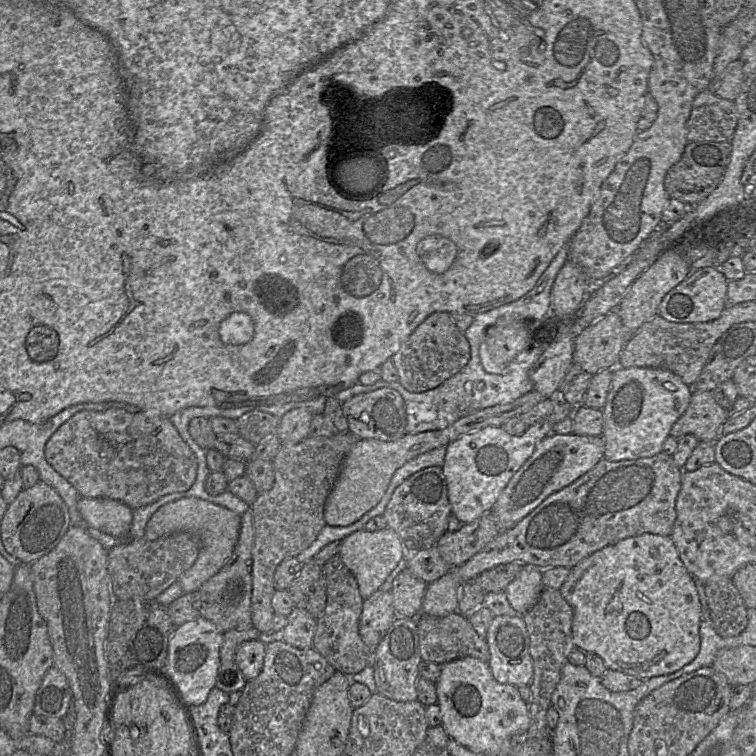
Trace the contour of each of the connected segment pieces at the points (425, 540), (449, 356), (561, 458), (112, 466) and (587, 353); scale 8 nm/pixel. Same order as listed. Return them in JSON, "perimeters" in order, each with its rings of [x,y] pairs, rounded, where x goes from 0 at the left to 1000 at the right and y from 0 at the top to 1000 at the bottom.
{"perimeters":[[[[569,616],[548,626],[522,647],[505,683],[512,689],[513,698],[522,702],[530,713],[537,734],[577,722],[591,702],[597,680],[585,618]]],[[[593,413],[569,415],[519,471],[528,497],[526,504],[537,516],[548,520],[579,512],[606,493],[620,475],[620,454]]],[[[722,577],[705,601],[675,634],[649,676],[663,702],[680,697],[712,671],[725,656],[754,642],[799,606],[800,583],[795,577]]],[[[164,541],[108,542],[83,560],[60,589],[66,616],[114,659],[156,661],[175,673],[200,667],[230,651],[245,651],[257,640],[261,608],[224,552],[201,544],[172,546]]],[[[810,410],[778,433],[765,437],[759,448],[758,480],[782,496],[798,488],[811,495],[827,455],[835,447],[816,410]]]]}

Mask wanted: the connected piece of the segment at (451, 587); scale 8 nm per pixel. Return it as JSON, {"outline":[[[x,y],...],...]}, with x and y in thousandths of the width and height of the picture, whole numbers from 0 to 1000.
{"outline":[[[597,753],[579,767],[567,771],[556,812],[589,816],[607,810],[607,779],[612,771]]]}

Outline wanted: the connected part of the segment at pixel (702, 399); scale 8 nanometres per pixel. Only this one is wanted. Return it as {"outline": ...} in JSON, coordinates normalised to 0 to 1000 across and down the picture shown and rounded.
{"outline":[[[917,517],[910,538],[886,569],[886,577],[898,581],[905,575],[918,575],[925,583],[947,583],[954,575],[954,565],[964,552],[964,545],[944,528],[943,517]]]}

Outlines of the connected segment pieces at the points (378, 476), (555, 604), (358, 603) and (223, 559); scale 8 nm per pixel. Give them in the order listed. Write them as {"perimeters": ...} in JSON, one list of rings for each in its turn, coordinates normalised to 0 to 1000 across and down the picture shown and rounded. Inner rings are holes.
{"perimeters":[[[[704,516],[684,529],[665,536],[655,536],[606,554],[586,569],[536,574],[522,583],[478,581],[456,603],[450,626],[438,647],[430,668],[429,688],[435,696],[462,696],[495,672],[505,660],[516,635],[525,620],[550,603],[571,594],[591,590],[611,575],[628,571],[646,563],[663,565],[677,553],[700,544],[721,528],[713,519]]],[[[729,778],[720,779],[692,815],[700,841],[700,862],[705,873],[705,898],[700,906],[704,917],[700,930],[701,960],[693,976],[729,976],[722,954],[724,940],[730,933],[730,918],[742,898],[743,885],[753,876],[753,866],[761,857],[758,815],[758,806],[741,780]]],[[[450,734],[439,737],[429,749],[431,766],[431,803],[419,819],[413,857],[417,858],[446,889],[467,894],[491,878],[491,861],[475,839],[475,823],[481,792],[476,787],[470,763],[456,749]]],[[[259,657],[239,659],[212,671],[201,681],[193,694],[192,712],[196,714],[208,714],[234,704],[253,704],[262,710],[265,720],[263,734],[254,750],[245,755],[233,769],[237,770],[243,784],[249,784],[261,782],[302,743],[316,710],[317,694],[319,683],[295,669]]]]}

